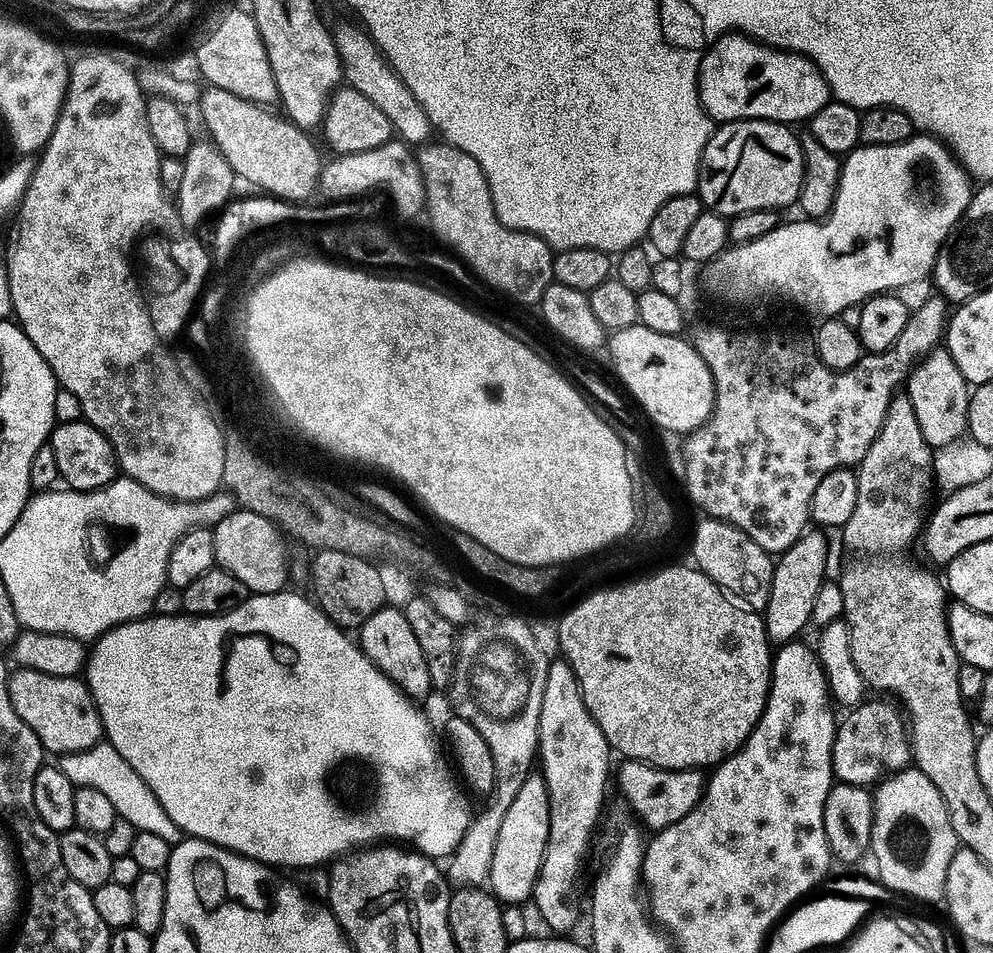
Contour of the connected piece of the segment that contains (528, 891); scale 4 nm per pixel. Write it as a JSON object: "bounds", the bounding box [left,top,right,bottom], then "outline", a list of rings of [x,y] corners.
{"bounds":[489,774,552,906],"outline":[[[533,774],[519,791],[514,806],[507,811],[489,878],[493,895],[505,905],[522,906],[529,903],[535,895],[535,883],[540,879],[550,842],[551,794],[552,790],[548,788],[543,775]]]}

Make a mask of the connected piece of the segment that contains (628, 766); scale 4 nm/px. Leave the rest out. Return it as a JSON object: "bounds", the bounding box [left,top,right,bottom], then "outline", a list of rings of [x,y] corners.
{"bounds":[616,760,706,831],"outline":[[[639,760],[623,761],[621,768],[619,765],[616,782],[633,810],[639,818],[651,829],[649,831],[664,831],[670,825],[676,825],[686,818],[686,815],[693,812],[703,799],[706,787],[706,776],[699,769],[690,771],[674,772],[662,771],[651,765],[645,765]]]}

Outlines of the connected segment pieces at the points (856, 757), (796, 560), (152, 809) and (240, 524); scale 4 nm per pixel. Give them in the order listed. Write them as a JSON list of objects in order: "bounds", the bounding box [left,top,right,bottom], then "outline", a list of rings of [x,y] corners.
[{"bounds":[832,698,913,788],"outline":[[[876,698],[873,704],[865,702],[845,716],[848,717],[845,720],[843,717],[836,729],[832,759],[832,771],[839,783],[859,788],[876,786],[889,777],[903,773],[908,768],[907,764],[913,763],[905,713],[891,699]]]},{"bounds":[764,529,830,646],"outline":[[[821,529],[810,530],[792,547],[791,551],[783,553],[777,561],[770,602],[764,609],[768,639],[772,643],[780,646],[793,643],[799,637],[797,635],[813,621],[816,598],[828,578],[826,572],[830,544],[827,536],[829,535]]]},{"bounds":[58,742,182,846],"outline":[[[101,742],[98,746],[85,752],[65,756],[59,761],[58,767],[75,789],[89,788],[106,797],[114,806],[117,817],[130,822],[130,826],[134,826],[137,832],[158,834],[160,837],[166,838],[166,842],[170,842],[173,846],[180,843],[182,833],[180,827],[174,822],[174,818],[170,818],[170,814],[166,814],[162,802],[158,802],[158,798],[150,790],[150,786],[146,786],[146,782],[142,782],[142,778],[134,770],[134,766],[130,766],[130,762],[126,762],[126,758],[122,758],[122,754],[118,754],[118,750],[114,750],[112,744]]]},{"bounds":[214,510,289,596],"outline":[[[235,510],[214,528],[214,535],[219,571],[234,574],[234,578],[238,578],[238,582],[242,582],[249,593],[273,596],[289,587],[285,533],[273,521],[262,518],[262,514]]]}]

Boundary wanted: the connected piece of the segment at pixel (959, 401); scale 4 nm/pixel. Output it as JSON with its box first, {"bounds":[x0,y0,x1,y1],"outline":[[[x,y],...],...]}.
{"bounds":[906,350,972,450],"outline":[[[935,350],[920,360],[906,384],[906,395],[912,399],[922,438],[933,450],[950,447],[965,439],[968,431],[968,411],[972,392],[967,378],[958,370],[954,358],[947,350]]]}

